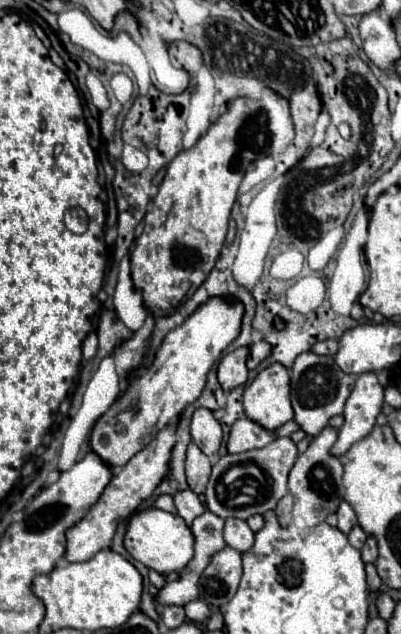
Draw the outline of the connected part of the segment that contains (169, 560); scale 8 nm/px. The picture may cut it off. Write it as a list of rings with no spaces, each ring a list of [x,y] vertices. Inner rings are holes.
[[[150,507],[150,509],[138,511],[130,519],[130,523],[126,527],[126,535],[124,535],[124,549],[136,561],[144,563],[148,569],[154,569],[158,573],[182,571],[194,555],[194,537],[180,515]]]

